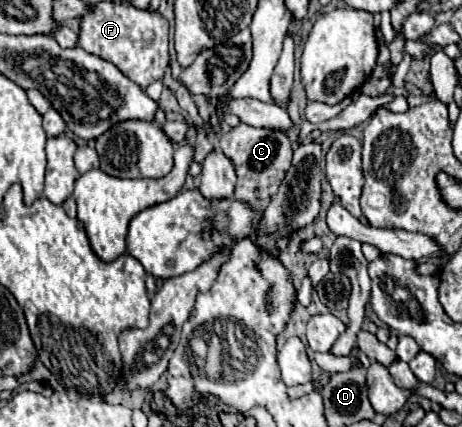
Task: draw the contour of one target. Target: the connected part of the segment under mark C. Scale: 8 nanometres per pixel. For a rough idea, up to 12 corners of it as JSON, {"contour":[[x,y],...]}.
{"contour":[[243,122],[219,146],[235,198],[277,194],[293,160],[287,132]]}

